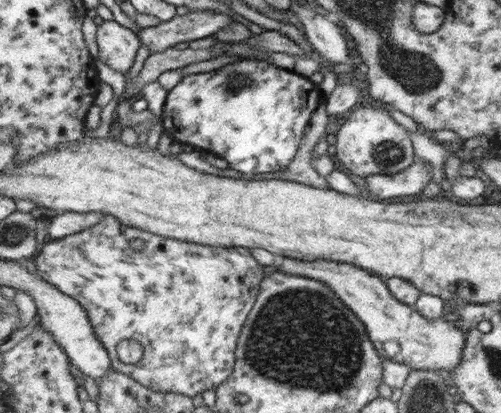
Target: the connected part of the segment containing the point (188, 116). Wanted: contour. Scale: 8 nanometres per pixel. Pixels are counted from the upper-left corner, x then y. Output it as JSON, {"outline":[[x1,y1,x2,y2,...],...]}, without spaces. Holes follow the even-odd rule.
{"outline":[[239,60,212,71,184,76,179,84,169,91,163,110,162,125,173,141,192,145,198,151,214,153,226,160,226,164,232,170,244,174,280,171,284,170,298,150,304,127,318,104,318,98,318,86,314,86,298,74,292,74,290,70,270,66,263,60],[235,76,247,76,249,83,234,88,231,82]]}

